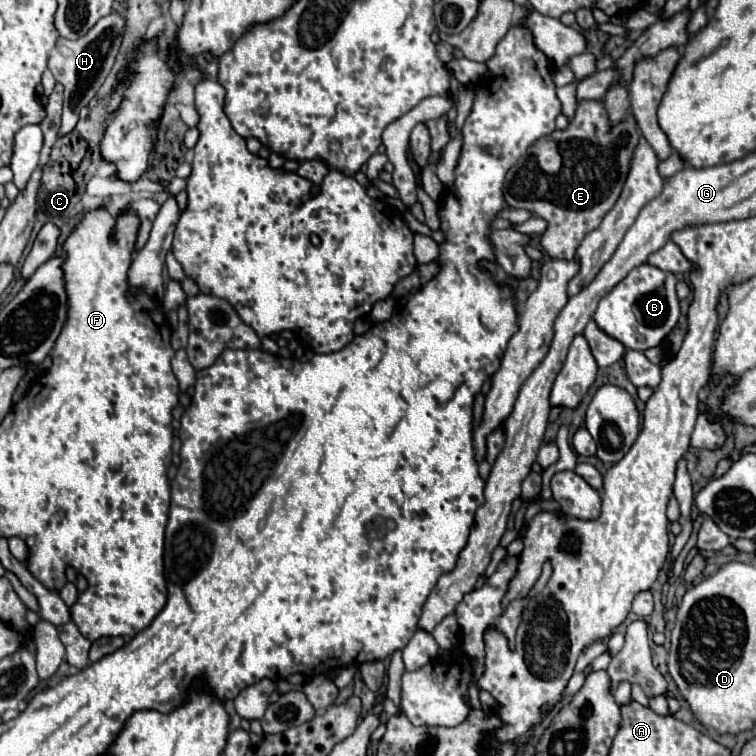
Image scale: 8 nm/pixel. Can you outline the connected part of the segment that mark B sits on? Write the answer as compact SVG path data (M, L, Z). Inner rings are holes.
M642 264L636 266L622 282L618 282L600 302L594 314L596 324L620 340L630 350L646 350L664 342L664 338L672 332L680 316L680 302L676 298L676 276L672 272L664 272L656 266Z

